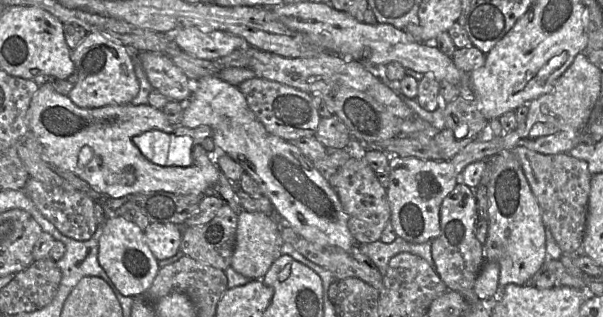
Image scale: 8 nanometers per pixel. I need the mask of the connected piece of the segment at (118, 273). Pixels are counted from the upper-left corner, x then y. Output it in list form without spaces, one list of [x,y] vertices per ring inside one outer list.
[[[116,215],[102,225],[98,242],[98,262],[117,290],[124,296],[145,297],[160,269],[159,260],[151,252],[144,232],[134,223]]]

